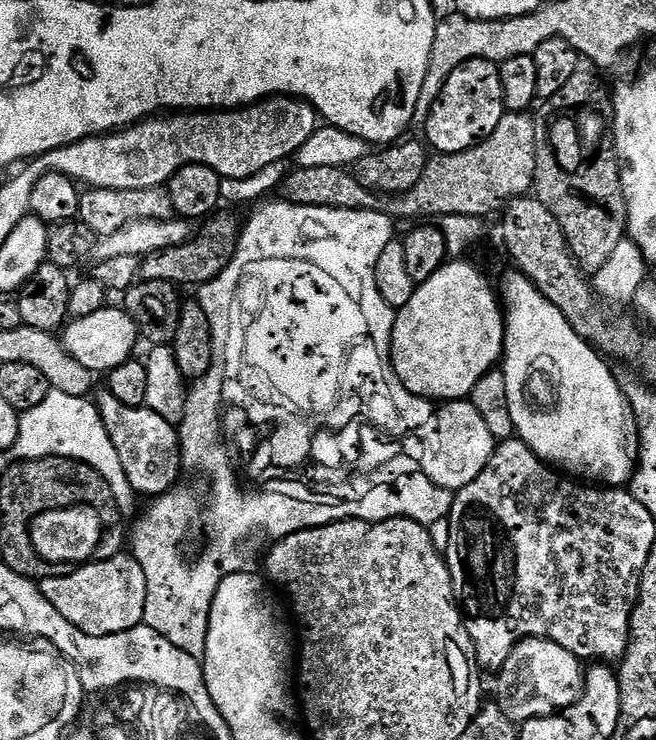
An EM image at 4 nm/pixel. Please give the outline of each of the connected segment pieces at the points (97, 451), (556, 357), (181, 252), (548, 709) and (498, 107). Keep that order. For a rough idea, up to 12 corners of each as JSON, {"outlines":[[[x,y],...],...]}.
{"outlines":[[[55,390],[20,416],[12,462],[81,460],[137,511],[91,399]],[[519,270],[502,371],[516,436],[624,486],[640,433],[621,381]],[[209,219],[182,246],[151,252],[140,280],[199,286],[228,269],[242,231]],[[521,640],[498,669],[495,704],[523,722],[580,699],[580,657]],[[466,62],[446,78],[422,128],[458,154],[505,111],[499,67]]]}

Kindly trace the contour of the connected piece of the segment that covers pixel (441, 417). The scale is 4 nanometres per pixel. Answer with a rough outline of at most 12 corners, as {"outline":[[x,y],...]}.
{"outline":[[468,398],[441,403],[418,459],[453,493],[498,443]]}

